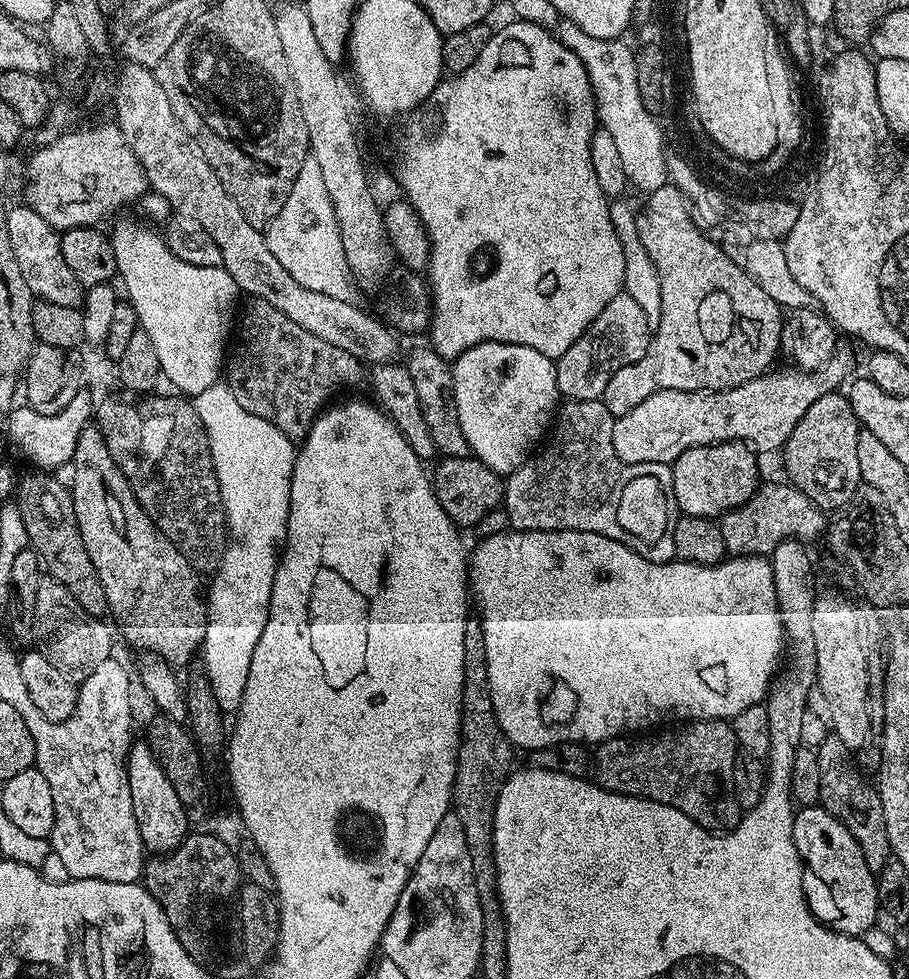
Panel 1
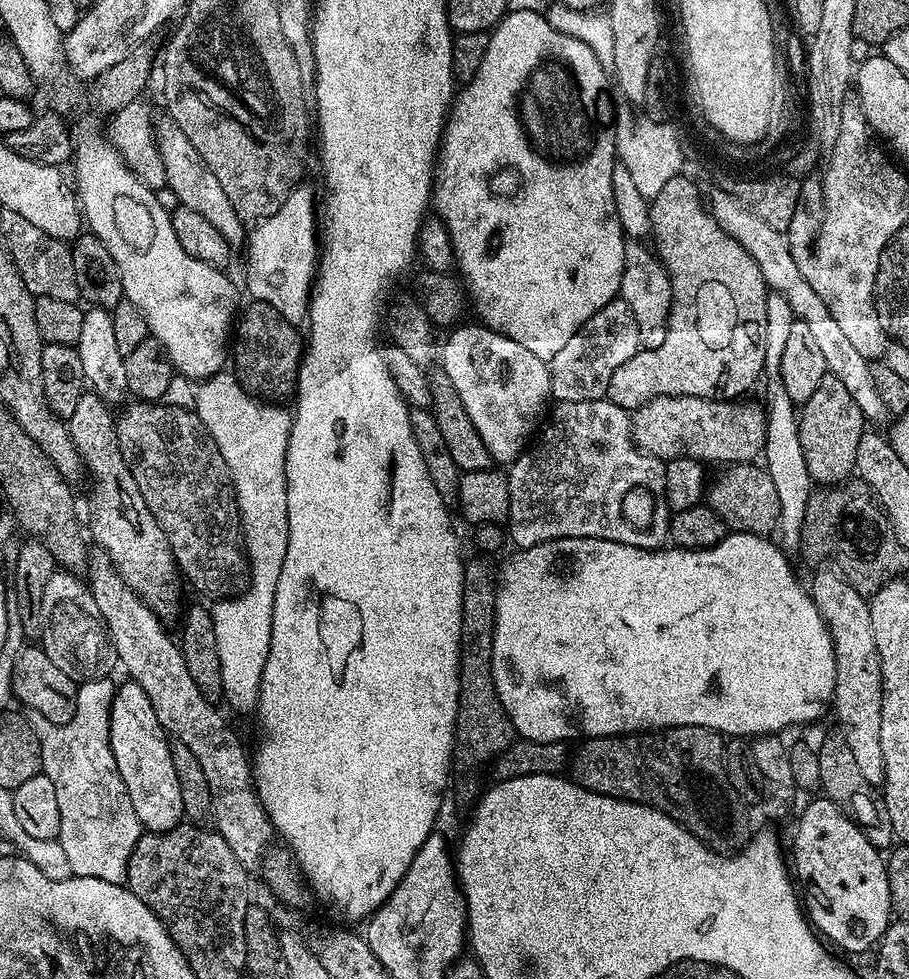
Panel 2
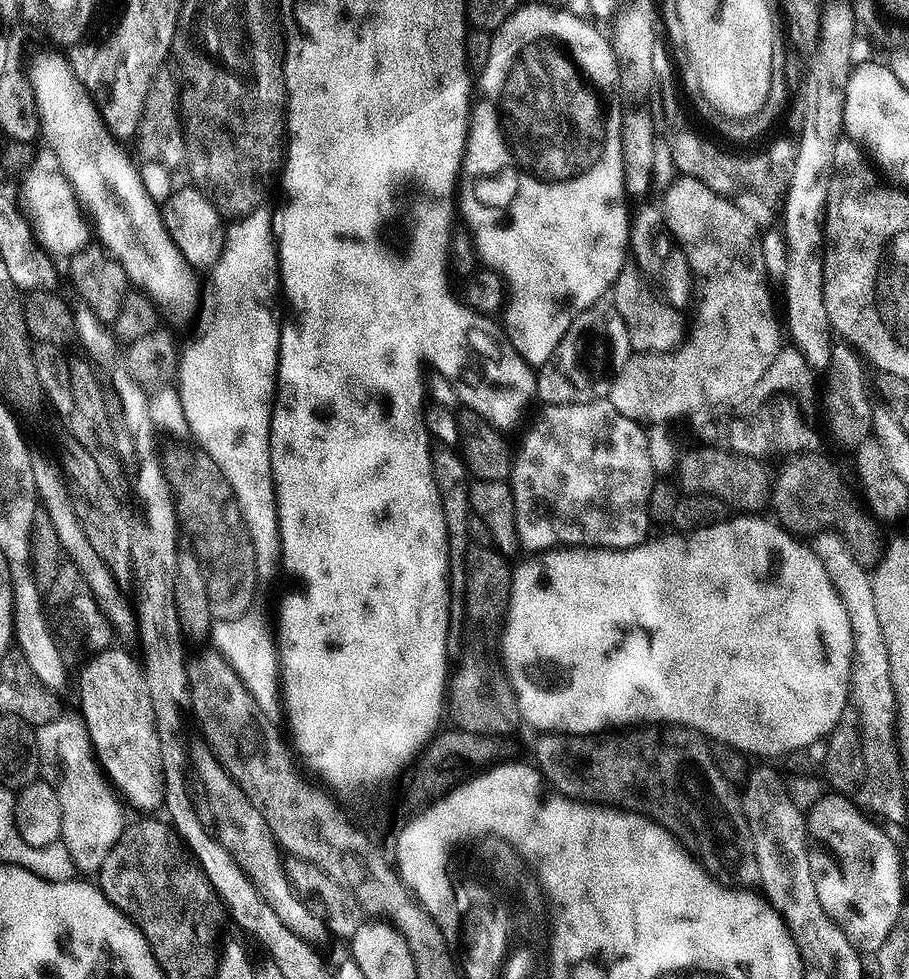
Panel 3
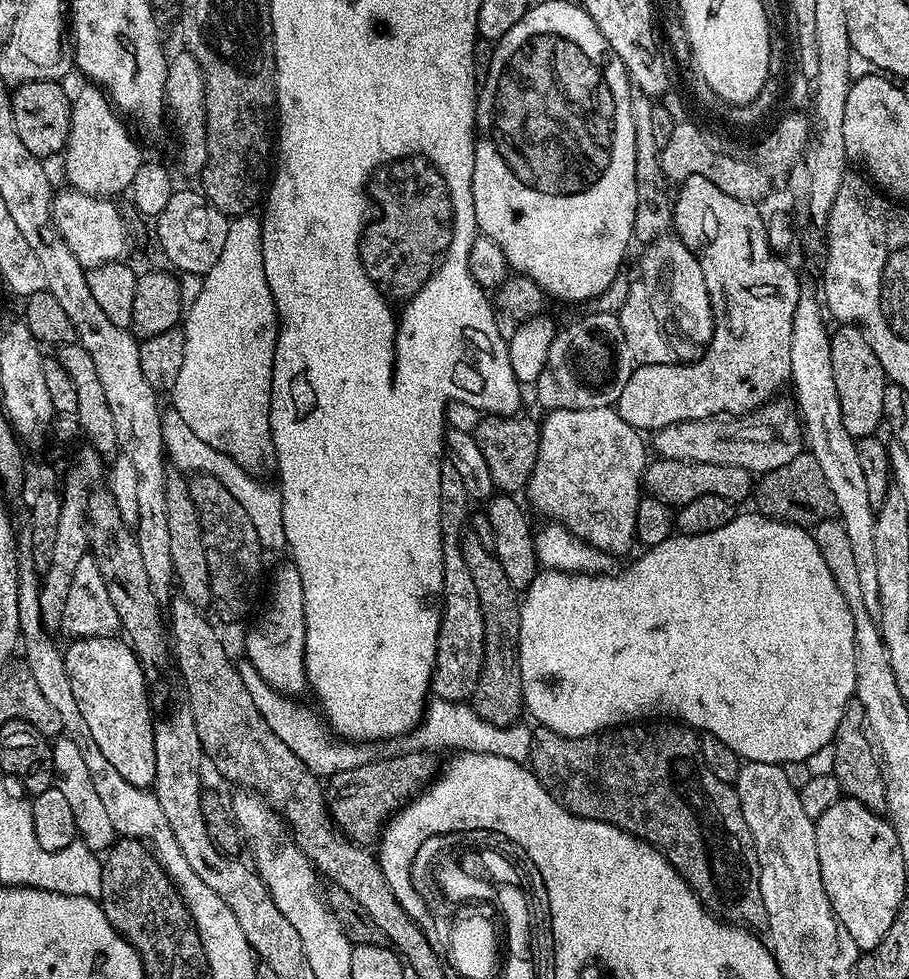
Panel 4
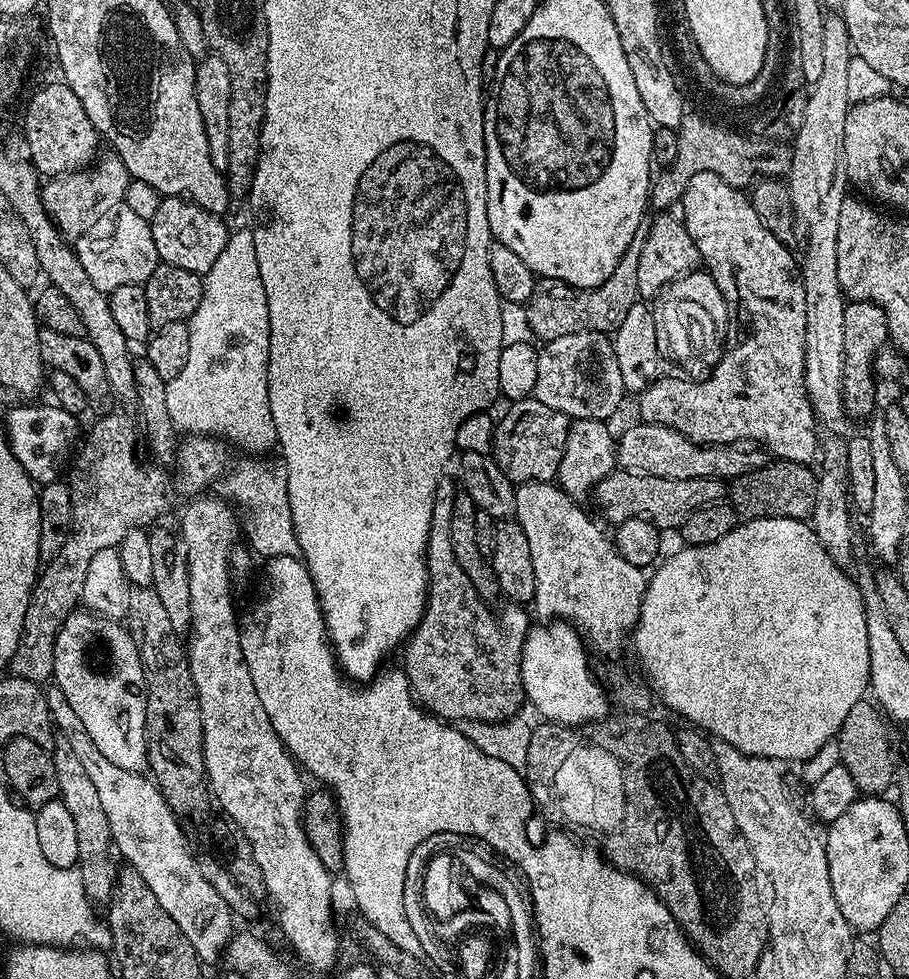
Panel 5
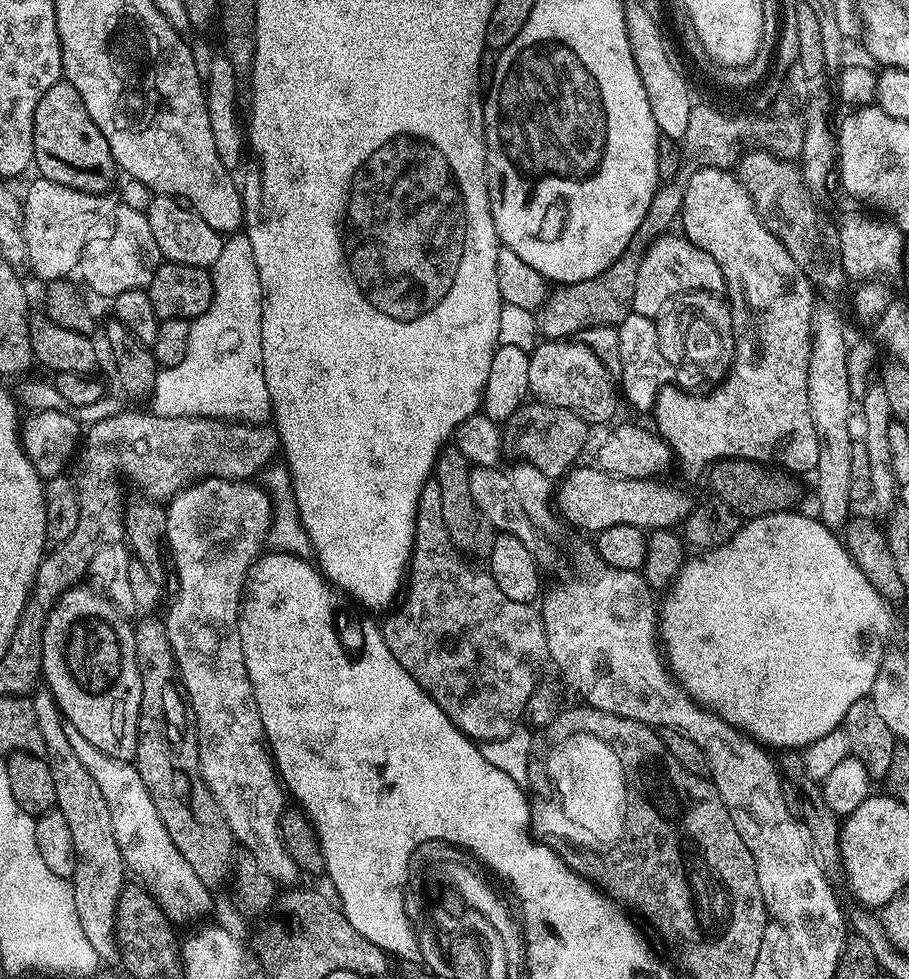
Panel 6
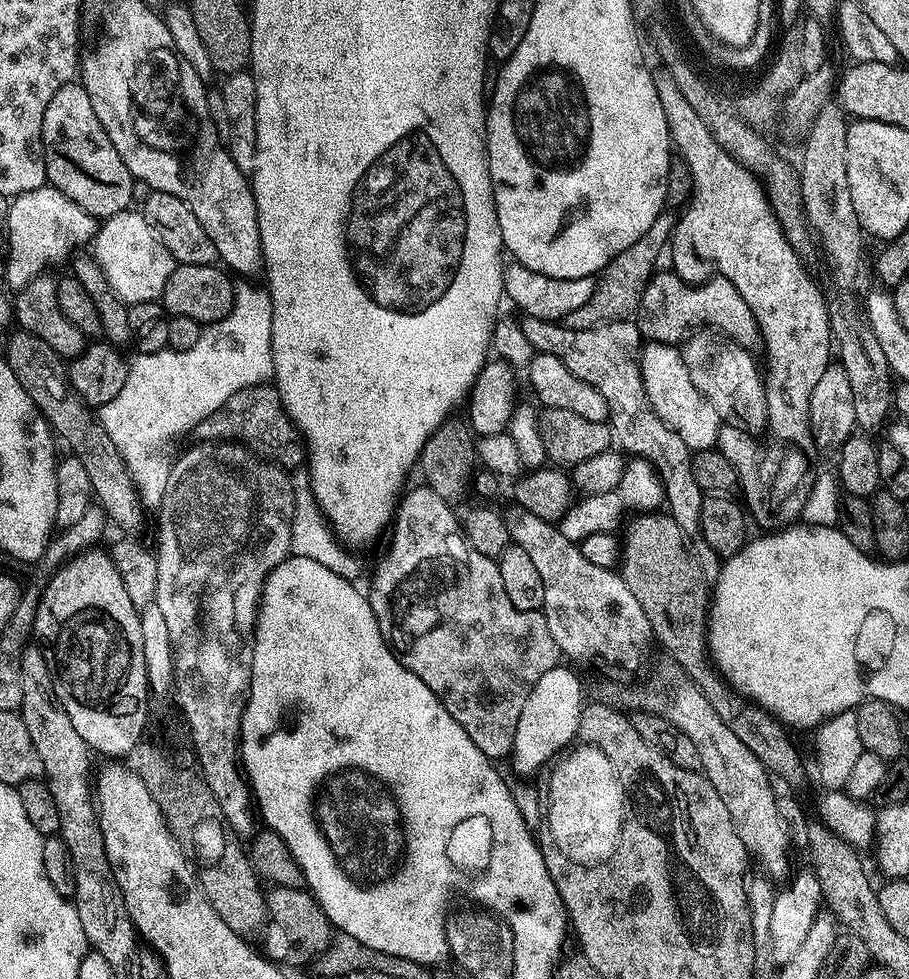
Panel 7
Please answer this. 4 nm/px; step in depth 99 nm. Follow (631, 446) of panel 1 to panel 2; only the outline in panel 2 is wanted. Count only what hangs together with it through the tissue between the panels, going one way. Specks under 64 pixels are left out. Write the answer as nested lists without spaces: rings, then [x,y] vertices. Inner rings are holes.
[[[659,396],[631,413],[632,443],[641,452],[662,461],[689,456],[691,460],[717,460],[720,466],[746,464],[763,453],[768,418],[763,407],[736,400],[707,400],[697,396]]]

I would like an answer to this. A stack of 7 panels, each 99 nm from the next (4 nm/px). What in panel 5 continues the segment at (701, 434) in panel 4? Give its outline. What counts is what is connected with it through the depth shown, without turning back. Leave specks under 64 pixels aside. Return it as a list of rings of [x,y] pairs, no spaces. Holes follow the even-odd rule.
[[[635,422],[616,441],[616,462],[621,469],[658,478],[735,478],[758,470],[769,463],[770,456],[759,443],[740,442],[732,447],[701,446],[690,436],[661,424]]]

